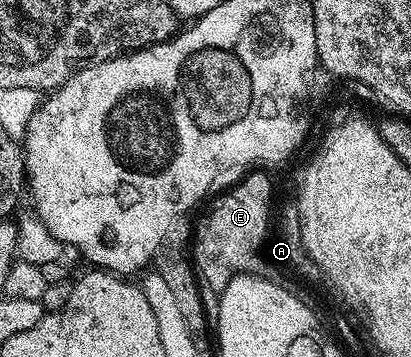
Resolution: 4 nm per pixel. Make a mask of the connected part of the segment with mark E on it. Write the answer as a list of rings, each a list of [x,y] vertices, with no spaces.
[[[256,169],[248,173],[237,185],[227,188],[218,196],[220,197],[210,209],[211,214],[192,243],[195,270],[206,288],[202,292],[202,304],[205,307],[207,322],[212,325],[217,324],[219,319],[219,295],[233,277],[244,272],[246,259],[254,253],[254,249],[262,239],[264,221],[266,221],[268,187],[264,185],[264,177],[260,177],[260,169]]]

